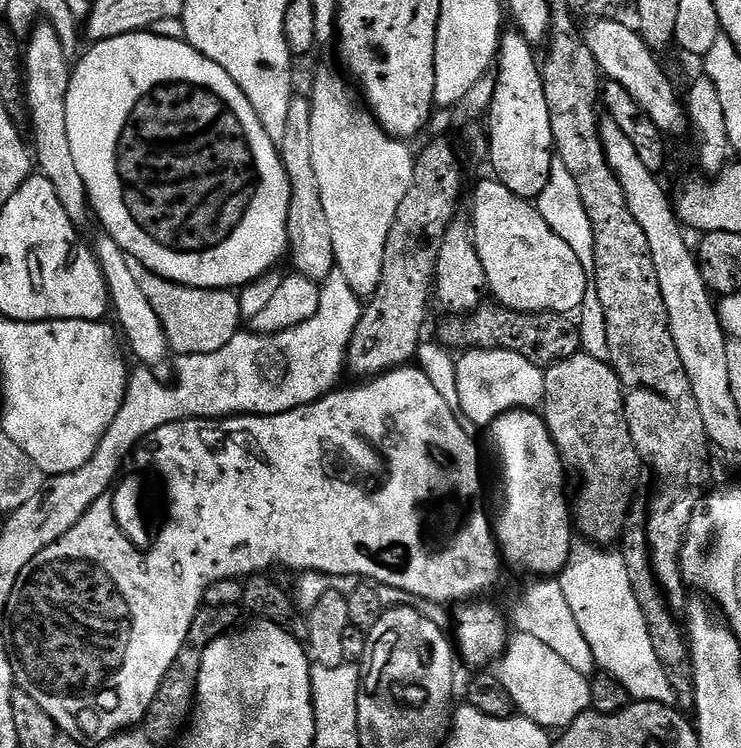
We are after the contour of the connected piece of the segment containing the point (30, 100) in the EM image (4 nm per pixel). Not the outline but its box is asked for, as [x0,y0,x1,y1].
[22,22,90,230]

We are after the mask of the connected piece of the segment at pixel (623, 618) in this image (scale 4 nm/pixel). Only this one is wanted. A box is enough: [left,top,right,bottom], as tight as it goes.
[558,542,675,705]

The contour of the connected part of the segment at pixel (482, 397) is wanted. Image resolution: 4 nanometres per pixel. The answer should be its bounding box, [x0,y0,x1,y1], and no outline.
[456,348,545,429]

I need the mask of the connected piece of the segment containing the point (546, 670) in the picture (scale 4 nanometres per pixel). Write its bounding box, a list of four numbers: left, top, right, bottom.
[498,633,591,730]

